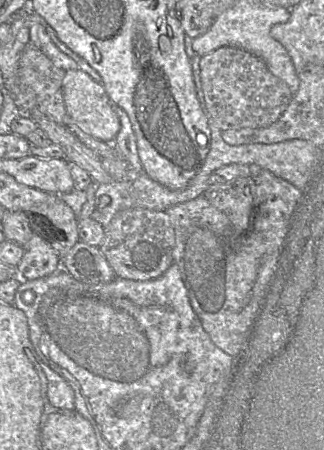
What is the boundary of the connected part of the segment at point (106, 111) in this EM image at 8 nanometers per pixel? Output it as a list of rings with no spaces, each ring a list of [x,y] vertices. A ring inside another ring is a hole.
[[[78,69],[65,73],[62,88],[66,111],[72,121],[94,138],[114,145],[114,139],[120,130],[120,120],[103,84],[96,83],[88,74]]]

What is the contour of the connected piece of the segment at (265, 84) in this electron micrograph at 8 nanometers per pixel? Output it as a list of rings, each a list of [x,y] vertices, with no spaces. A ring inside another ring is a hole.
[[[223,46],[201,56],[199,66],[207,110],[221,131],[266,127],[281,116],[293,97],[288,85],[274,76],[262,59],[236,47]]]

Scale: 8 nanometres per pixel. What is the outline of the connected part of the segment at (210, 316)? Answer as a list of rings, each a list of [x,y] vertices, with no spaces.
[[[260,169],[253,182],[253,216],[249,230],[243,234],[238,234],[229,218],[205,196],[172,206],[165,211],[175,232],[174,263],[180,269],[191,307],[212,342],[232,358],[239,357],[247,347],[254,323],[277,270],[293,215],[303,197],[300,189],[265,169]]]

